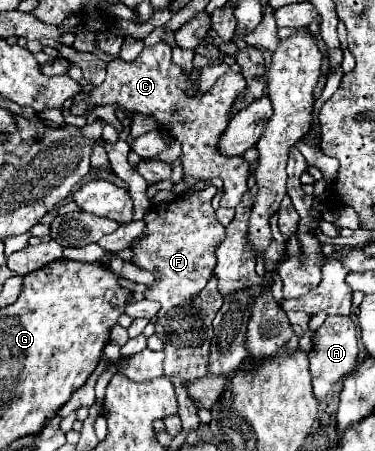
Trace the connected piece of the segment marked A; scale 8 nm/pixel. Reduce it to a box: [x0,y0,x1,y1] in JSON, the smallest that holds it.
[311,315,359,399]

